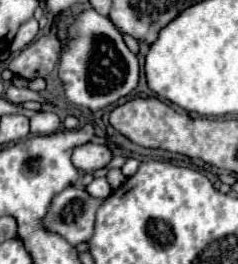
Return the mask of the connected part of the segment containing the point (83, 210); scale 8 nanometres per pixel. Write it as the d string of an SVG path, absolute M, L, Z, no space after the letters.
M70 186L52 200L50 212L44 216L44 228L78 246L92 236L94 216L100 204L102 200L88 196L84 188Z

